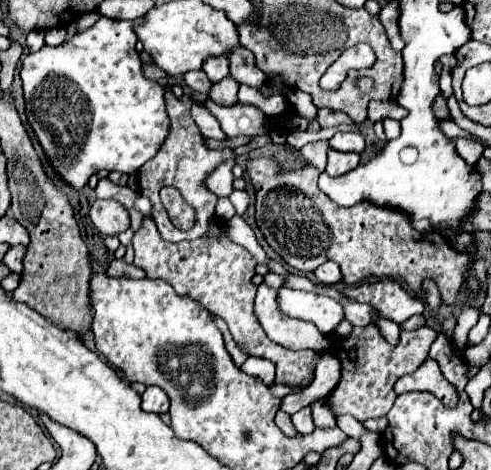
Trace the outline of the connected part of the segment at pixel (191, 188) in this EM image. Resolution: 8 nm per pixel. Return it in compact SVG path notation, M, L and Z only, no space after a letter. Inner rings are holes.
M166 89L164 93L164 99L166 99L166 109L168 109L168 117L170 117L170 137L166 139L166 143L162 145L162 149L158 151L156 157L152 157L146 165L142 165L142 169L138 171L138 191L142 195L146 195L150 201L152 201L152 217L158 225L158 231L160 235L166 239L166 241L192 241L192 239L198 239L206 233L208 229L208 221L210 217L214 215L214 207L216 207L216 195L210 193L206 187L204 187L204 179L210 171L214 171L224 159L228 159L232 155L232 149L230 147L224 147L224 149L210 149L206 143L204 143L204 137L200 133L200 129L196 127L192 115L190 115L190 109L194 105L194 99L190 95L182 95L182 97L174 97L174 93L170 89ZM162 187L176 187L184 201L194 209L196 213L196 221L194 221L194 227L188 229L188 231L180 231L172 225L166 209L162 207L162 201L160 201L160 189Z

